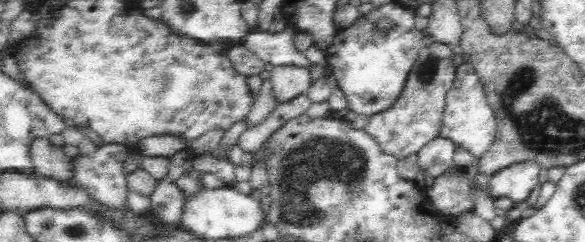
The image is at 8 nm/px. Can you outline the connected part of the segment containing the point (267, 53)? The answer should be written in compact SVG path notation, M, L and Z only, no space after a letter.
M291 26L284 29L282 33L254 31L246 34L242 45L264 61L264 64L269 63L274 67L294 65L309 69L312 64L294 46L293 35L295 32Z

